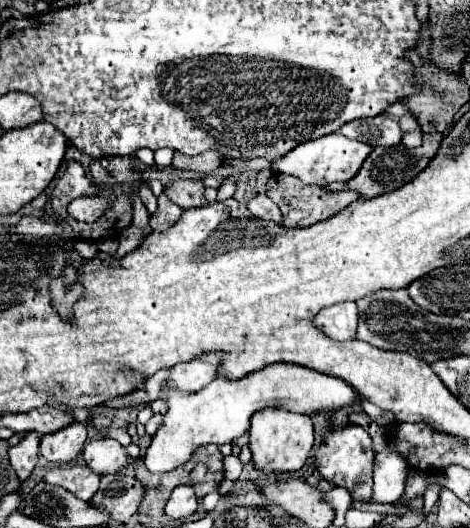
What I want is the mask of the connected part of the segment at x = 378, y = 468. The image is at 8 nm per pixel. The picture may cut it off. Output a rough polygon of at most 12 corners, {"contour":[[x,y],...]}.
{"contour":[[396,451],[374,457],[374,501],[396,503],[406,461]]}

